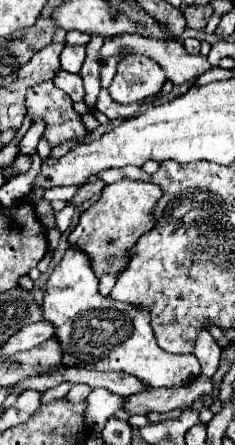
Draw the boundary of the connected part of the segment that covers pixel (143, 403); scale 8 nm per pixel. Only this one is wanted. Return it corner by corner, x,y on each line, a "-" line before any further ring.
199,376
189,386
179,386
177,390
161,390
161,388
149,388
141,394
131,394
125,398
125,412
129,414
143,414
149,412
169,412
175,408
183,408
187,404
193,404
197,396
209,394
213,390
211,378

